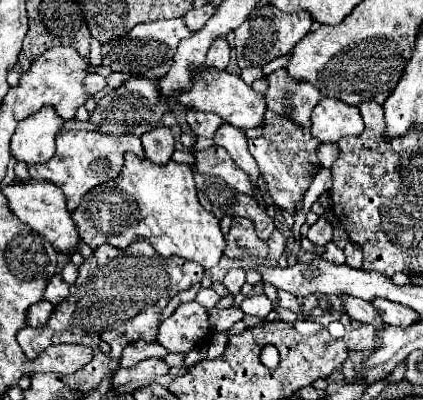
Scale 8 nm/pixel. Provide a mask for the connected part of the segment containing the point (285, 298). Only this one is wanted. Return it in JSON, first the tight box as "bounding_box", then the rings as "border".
{"bounding_box":[277,290,299,312],"border":[[[277,290],[278,303],[282,308],[290,309],[294,312],[299,311],[299,305],[297,299],[291,293],[284,290]]]}

